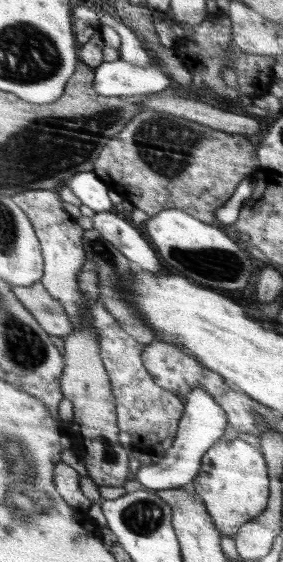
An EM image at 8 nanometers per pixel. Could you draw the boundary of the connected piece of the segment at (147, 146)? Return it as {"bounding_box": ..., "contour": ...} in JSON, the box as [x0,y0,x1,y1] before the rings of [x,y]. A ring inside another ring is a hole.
{"bounding_box":[93,108,260,226],"contour":[[[143,108],[133,120],[129,121],[129,126],[125,126],[119,132],[115,140],[110,140],[103,147],[101,156],[95,161],[93,171],[109,190],[121,194],[124,200],[128,200],[150,217],[170,208],[179,208],[191,216],[198,217],[199,220],[206,221],[207,224],[218,226],[219,221],[213,212],[221,208],[235,194],[239,182],[249,172],[253,173],[253,170],[260,166],[260,162],[257,162],[253,142],[247,142],[246,135],[225,134],[209,126],[174,114]]]}

